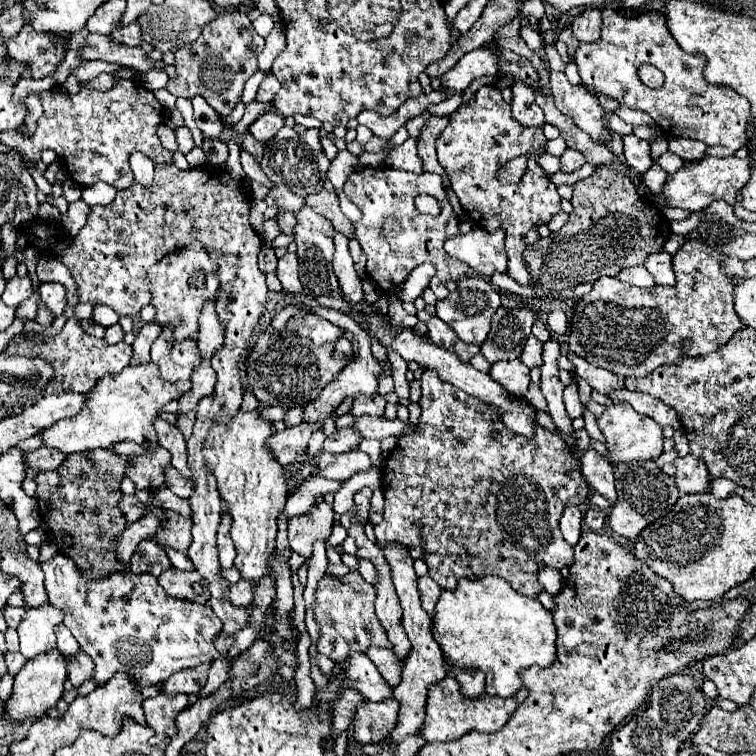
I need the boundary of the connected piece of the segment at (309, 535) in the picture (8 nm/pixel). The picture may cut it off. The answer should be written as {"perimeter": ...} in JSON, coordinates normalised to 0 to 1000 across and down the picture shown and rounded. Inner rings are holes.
{"perimeter":[[[414,667],[409,680],[382,688],[382,722],[388,730],[409,738],[414,717],[435,712],[440,698],[440,675],[435,667]]]}

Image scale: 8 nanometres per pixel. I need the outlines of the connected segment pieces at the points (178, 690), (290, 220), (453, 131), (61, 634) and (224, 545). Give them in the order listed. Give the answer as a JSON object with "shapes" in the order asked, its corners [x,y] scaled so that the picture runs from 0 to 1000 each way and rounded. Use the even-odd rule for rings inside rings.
{"shapes":[[[[271,876],[261,884],[247,884],[247,886],[237,886],[231,889],[229,894],[224,894],[216,907],[213,907],[213,915],[218,918],[263,918],[266,910],[271,907],[274,902],[274,889],[276,889],[279,878]]],[[[374,280],[372,286],[369,286],[369,302],[372,302],[372,307],[374,310],[385,310],[388,307],[388,302],[390,302],[390,283],[388,280]]],[[[657,114],[634,116],[623,138],[615,138],[597,151],[597,161],[578,183],[581,217],[591,228],[612,278],[631,299],[644,304],[665,302],[671,307],[671,362],[689,378],[705,378],[700,354],[692,344],[692,331],[713,317],[710,296],[724,296],[729,286],[742,278],[742,259],[737,257],[734,243],[726,241],[724,228],[710,217],[710,204],[721,201],[721,188],[724,183],[716,169],[692,167],[679,156],[676,140],[663,130]],[[684,206],[697,206],[697,228],[687,243],[668,246],[657,238],[657,225]]],[[[75,828],[73,831],[73,839],[75,839],[75,860],[86,868],[97,868],[102,860],[104,860],[104,852],[102,847],[97,844],[97,839],[86,831],[86,828]]],[[[295,680],[290,704],[287,704],[287,730],[290,730],[290,743],[295,751],[306,751],[308,741],[311,741],[311,722],[303,712],[303,696],[306,696],[303,690],[306,690],[303,680]]]]}

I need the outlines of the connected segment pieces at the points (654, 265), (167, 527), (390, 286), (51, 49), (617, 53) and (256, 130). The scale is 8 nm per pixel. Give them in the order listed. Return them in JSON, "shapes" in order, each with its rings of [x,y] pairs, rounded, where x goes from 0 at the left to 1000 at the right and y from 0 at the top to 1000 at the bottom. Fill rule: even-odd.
{"shapes":[[[[869,333],[861,336],[853,344],[856,357],[866,365],[869,376],[890,376],[893,373],[893,362],[890,362],[890,349],[888,349],[888,339],[882,333]]],[[[221,675],[218,693],[213,693],[213,698],[205,706],[208,722],[245,730],[253,717],[253,693],[253,685],[242,685],[239,680]]],[[[475,222],[462,230],[456,246],[456,259],[478,278],[478,291],[467,294],[470,315],[485,339],[488,368],[509,386],[525,386],[528,376],[538,370],[546,354],[560,347],[573,347],[578,354],[578,368],[583,373],[607,370],[615,365],[620,352],[604,341],[594,341],[586,331],[586,320],[607,310],[607,288],[599,280],[591,257],[583,246],[583,233],[578,230],[544,230],[520,222]],[[570,257],[583,267],[583,286],[573,288],[557,283],[549,275],[549,259]]],[[[30,34],[30,40],[15,50],[9,56],[9,66],[12,66],[12,74],[20,77],[22,82],[28,85],[36,85],[38,93],[33,93],[33,103],[57,103],[57,101],[65,101],[73,95],[73,87],[83,79],[86,74],[86,66],[81,66],[81,61],[70,61],[70,45],[49,45],[41,34]]],[[[808,11],[798,13],[798,32],[795,32],[795,50],[790,56],[769,56],[761,71],[761,82],[766,87],[769,106],[774,116],[784,124],[803,124],[819,138],[845,143],[856,148],[869,167],[877,172],[882,183],[917,183],[927,185],[935,193],[962,193],[970,201],[985,193],[985,172],[988,172],[988,159],[993,153],[991,135],[970,122],[967,116],[956,114],[943,114],[930,103],[930,90],[933,90],[933,74],[930,71],[909,71],[901,66],[901,61],[893,56],[893,50],[885,45],[885,37],[880,34],[880,19],[877,16],[861,16],[861,19],[848,19],[829,24]],[[848,85],[864,85],[880,98],[880,111],[872,119],[856,116],[851,108],[843,103],[843,90]]],[[[351,148],[329,167],[329,177],[340,188],[356,188],[372,169],[374,169],[374,153],[364,148]]]]}

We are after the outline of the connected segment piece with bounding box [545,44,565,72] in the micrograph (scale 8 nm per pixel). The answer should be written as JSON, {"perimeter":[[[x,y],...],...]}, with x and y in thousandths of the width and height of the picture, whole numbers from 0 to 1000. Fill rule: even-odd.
{"perimeter":[[[726,58],[721,66],[724,66],[724,77],[726,77],[729,93],[745,95],[745,93],[747,93],[747,85],[745,85],[745,79],[742,79],[742,74],[739,74],[739,69],[737,69],[737,63],[734,63],[734,58]]]}

